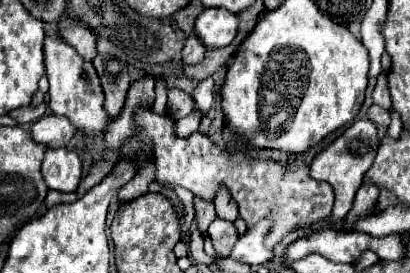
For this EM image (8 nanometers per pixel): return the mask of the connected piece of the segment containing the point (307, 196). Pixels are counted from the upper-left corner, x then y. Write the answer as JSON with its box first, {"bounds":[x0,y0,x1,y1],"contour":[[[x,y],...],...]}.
{"bounds":[134,108,334,248],"contour":[[[140,108],[134,118],[142,126],[140,134],[136,134],[136,136],[152,148],[152,154],[154,154],[154,160],[156,160],[156,180],[158,182],[170,182],[170,184],[184,186],[190,192],[196,192],[198,196],[208,198],[208,200],[214,198],[214,192],[216,192],[218,184],[226,184],[230,188],[230,192],[232,192],[232,198],[236,200],[236,204],[240,208],[240,218],[246,222],[248,228],[254,226],[262,218],[272,218],[272,230],[268,234],[268,246],[272,246],[272,248],[292,228],[296,228],[296,226],[310,226],[310,224],[318,222],[320,218],[330,216],[330,212],[332,212],[334,206],[334,190],[332,190],[332,186],[328,186],[328,182],[314,180],[308,174],[308,166],[304,166],[304,164],[296,164],[290,170],[288,166],[282,166],[278,162],[262,162],[262,160],[250,162],[250,160],[246,160],[246,156],[242,152],[232,154],[232,152],[220,150],[206,134],[200,134],[200,132],[194,132],[188,138],[176,138],[174,136],[174,120],[170,116],[154,114],[152,110]]]}

